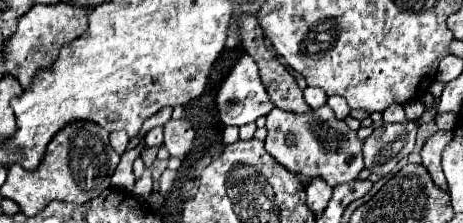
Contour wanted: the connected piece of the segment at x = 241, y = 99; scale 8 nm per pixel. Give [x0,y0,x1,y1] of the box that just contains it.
[217,54,275,126]

